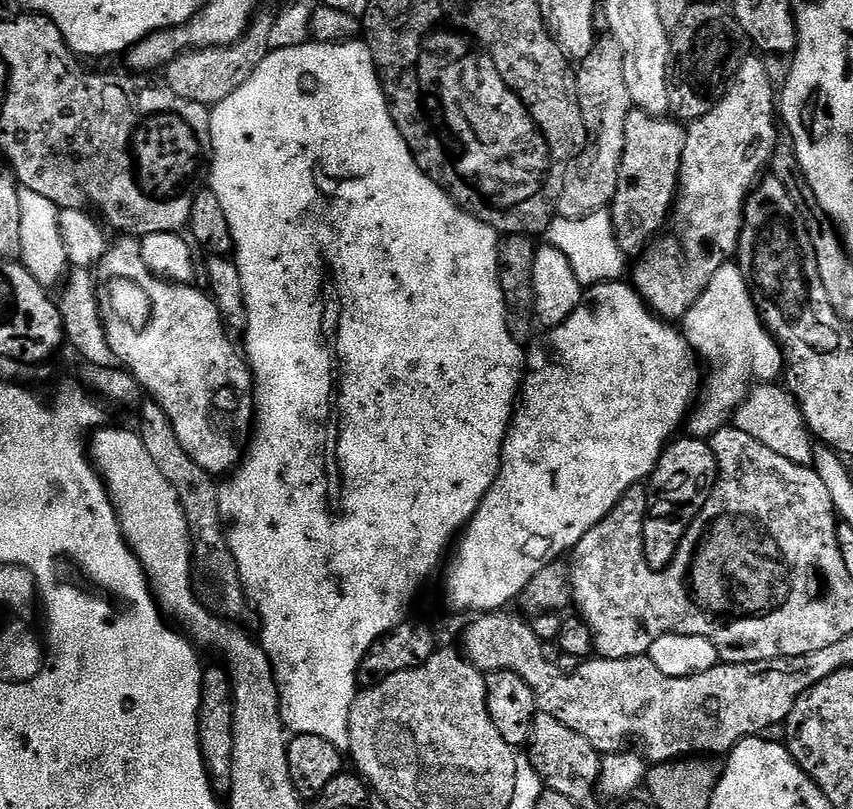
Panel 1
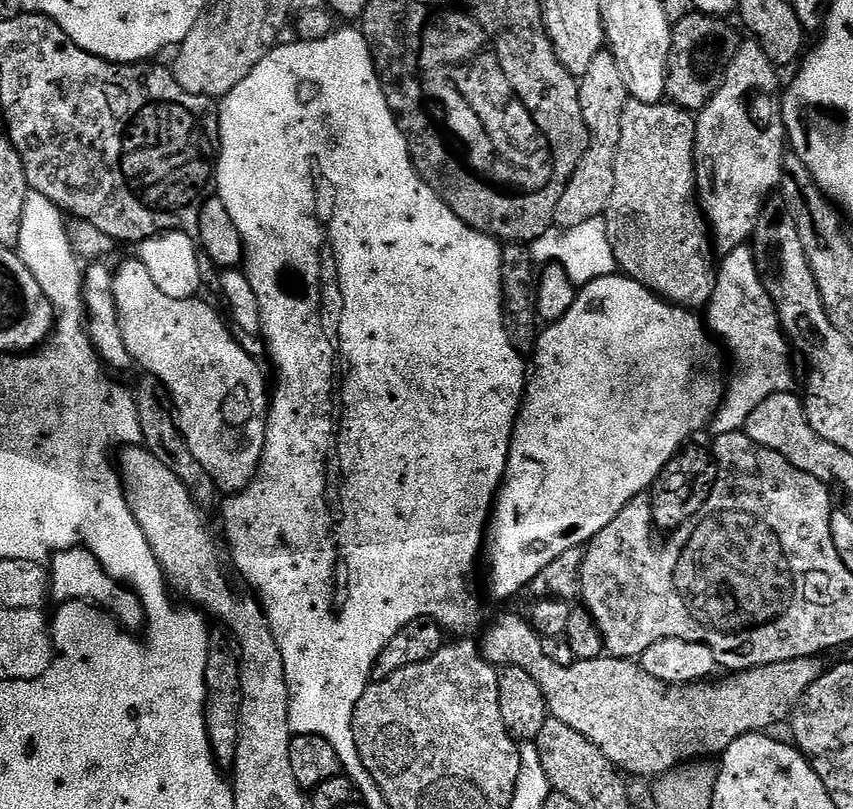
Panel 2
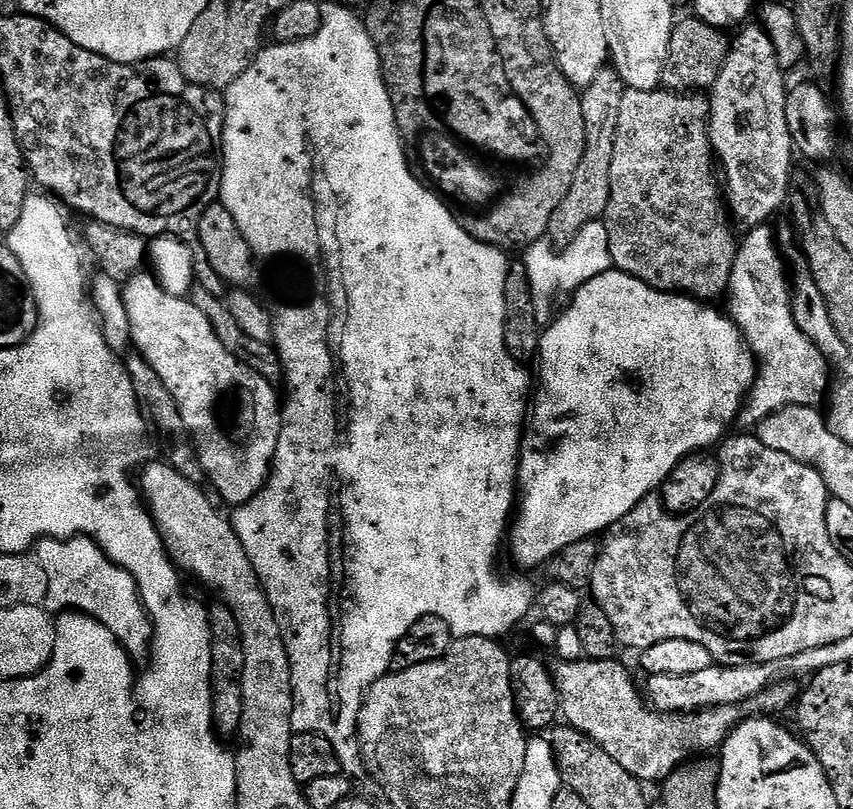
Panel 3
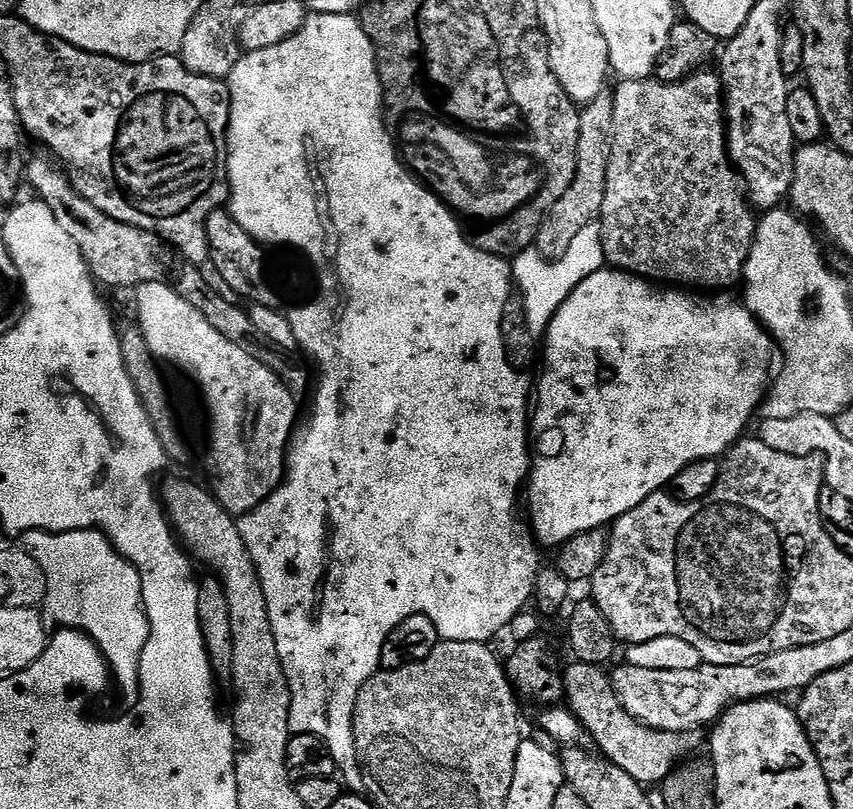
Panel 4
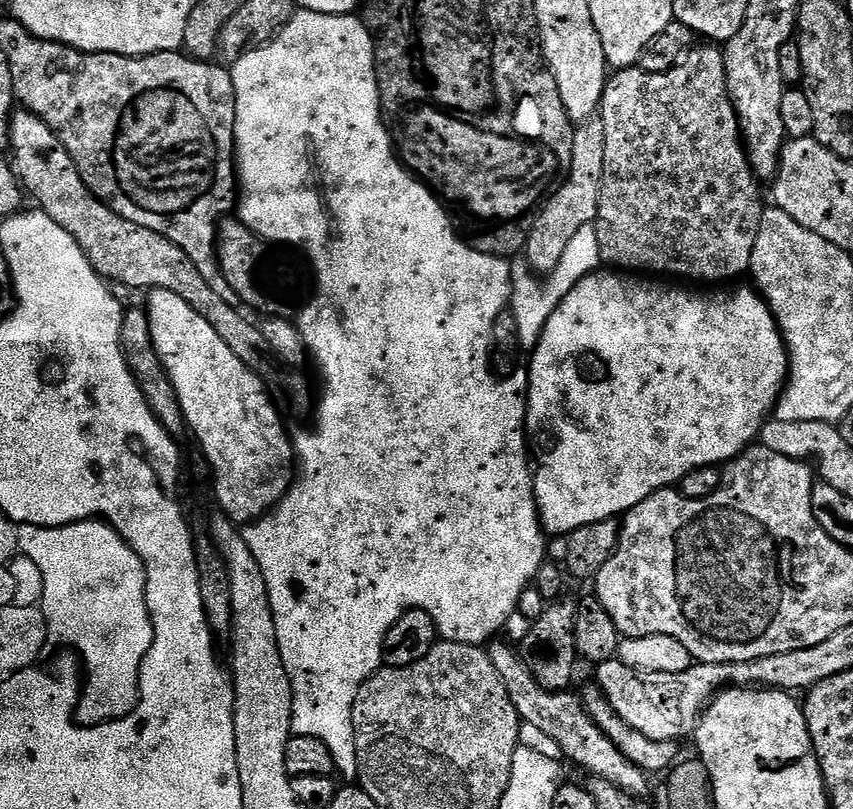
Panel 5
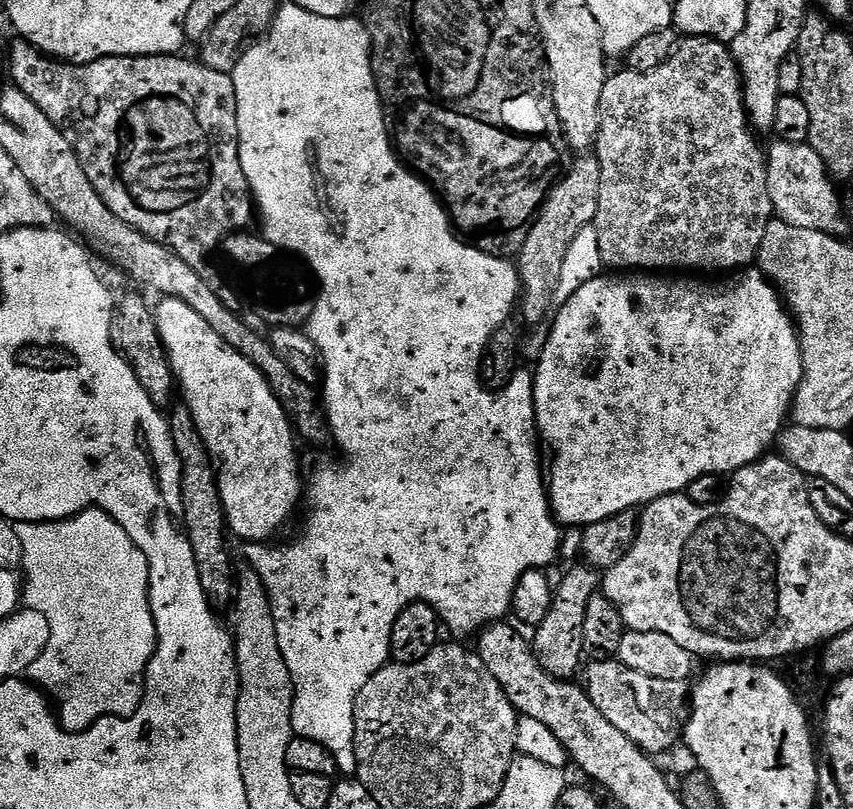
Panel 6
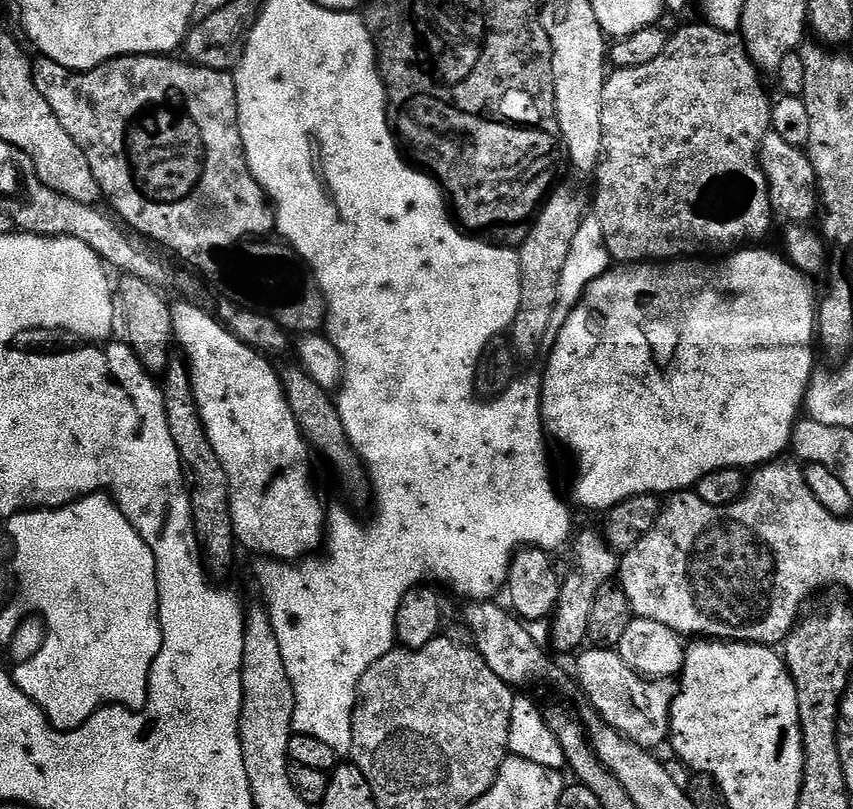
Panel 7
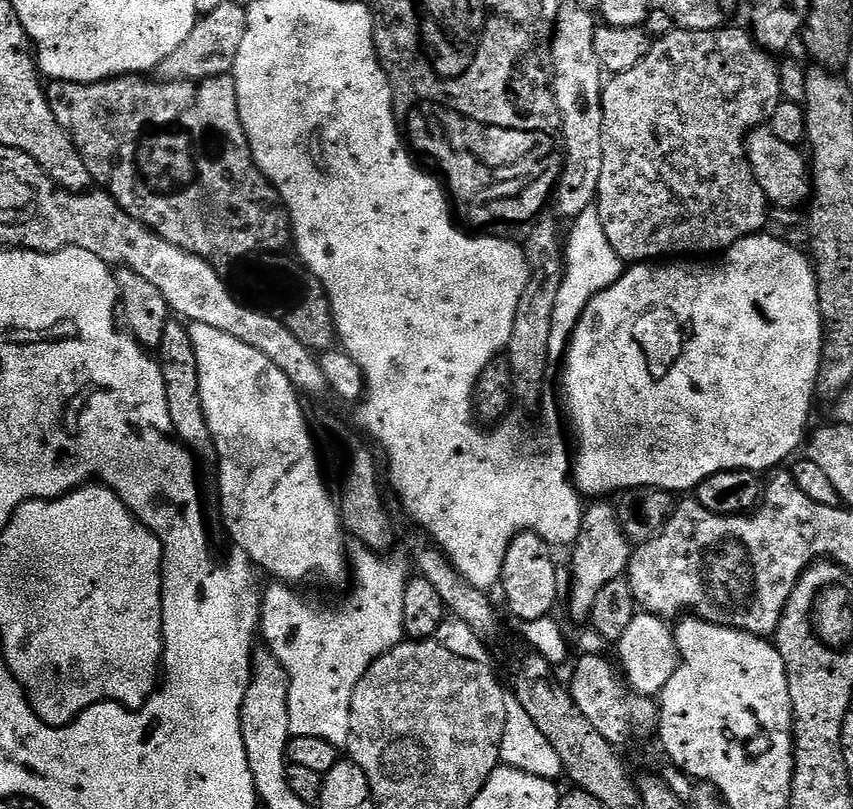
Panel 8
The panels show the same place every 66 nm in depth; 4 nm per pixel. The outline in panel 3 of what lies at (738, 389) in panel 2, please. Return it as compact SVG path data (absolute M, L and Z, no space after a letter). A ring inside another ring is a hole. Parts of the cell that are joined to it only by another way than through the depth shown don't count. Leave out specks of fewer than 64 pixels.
M771 227L751 229L739 241L734 270L730 274L726 301L727 315L740 327L748 347L756 356L758 365L752 391L738 415L744 430L756 425L783 408L790 406L819 405L819 400L829 395L828 367L830 361L819 346L798 326L792 313L794 301L788 293L788 276L784 273L784 260L776 249L776 236Z

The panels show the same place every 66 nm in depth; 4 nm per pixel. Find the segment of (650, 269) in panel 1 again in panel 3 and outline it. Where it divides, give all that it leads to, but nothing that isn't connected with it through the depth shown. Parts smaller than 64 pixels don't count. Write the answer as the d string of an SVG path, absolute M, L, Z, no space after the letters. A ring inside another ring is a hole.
M756 22L746 27L741 27L731 41L726 62L711 86L708 137L722 169L722 188L731 219L741 229L751 230L767 225L768 219L785 207L794 171L794 145L786 122L786 74L778 66L766 30Z

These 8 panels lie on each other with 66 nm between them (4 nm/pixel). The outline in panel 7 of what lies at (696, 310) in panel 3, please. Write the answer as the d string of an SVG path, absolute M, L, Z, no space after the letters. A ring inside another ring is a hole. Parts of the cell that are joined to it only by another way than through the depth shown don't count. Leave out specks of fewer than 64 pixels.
M745 246L731 254L725 255L717 264L704 264L700 258L681 258L671 262L645 262L643 264L630 264L627 266L616 266L611 270L599 276L598 279L589 284L588 289L582 294L582 298L577 302L576 309L566 318L566 326L558 334L554 346L547 353L548 365L544 368L544 384L540 388L540 409L544 415L544 427L549 433L552 432L561 440L562 443L568 444L570 451L576 455L576 500L584 508L589 508L592 512L603 514L615 504L621 504L623 500L629 500L635 496L655 496L657 494L675 494L691 489L706 474L714 470L723 468L739 468L741 470L752 470L757 466L771 464L785 451L789 451L792 442L792 432L796 428L798 421L802 416L804 406L804 396L808 392L808 384L812 381L812 374L816 356L812 353L812 344L817 343L818 333L816 331L816 309L818 307L817 299L810 292L806 282L807 277L801 273L793 264L781 255L779 251L767 252L764 246Z

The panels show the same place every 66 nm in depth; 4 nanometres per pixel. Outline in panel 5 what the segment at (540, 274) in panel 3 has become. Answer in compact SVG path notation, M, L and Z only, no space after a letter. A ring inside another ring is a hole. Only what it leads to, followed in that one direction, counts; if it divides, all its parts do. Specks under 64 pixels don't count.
M587 224L582 226L582 230L578 230L578 234L574 234L574 238L570 241L570 246L566 246L566 254L562 254L562 262L558 262L558 266L552 272L547 273L545 280L548 281L537 290L536 301L533 304L528 303L532 300L532 291L536 288L537 277L532 269L527 266L515 269L514 288L518 296L520 292L520 300L524 304L513 303L510 311L512 317L516 319L521 349L535 349L540 342L540 336L544 333L544 327L550 318L550 314L554 314L554 310L562 302L562 298L566 298L566 294L570 294L570 290L574 290L574 286L578 286L578 282L582 282L582 278L586 278L597 271L601 264L598 234L593 225Z

